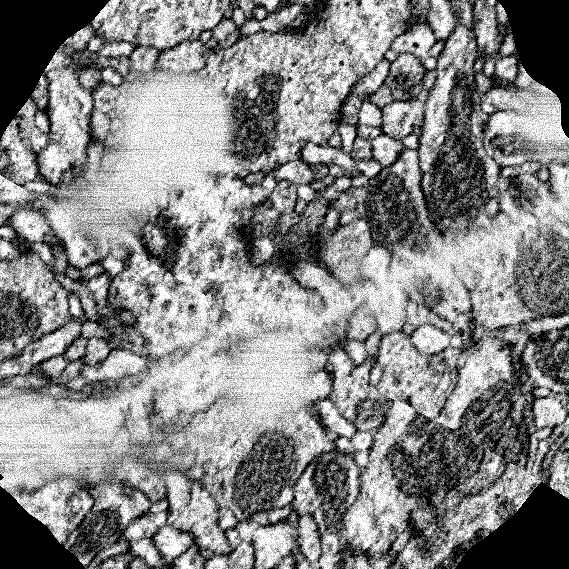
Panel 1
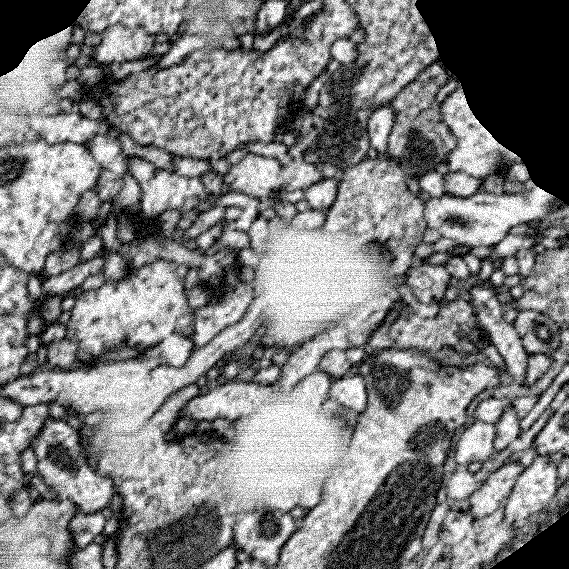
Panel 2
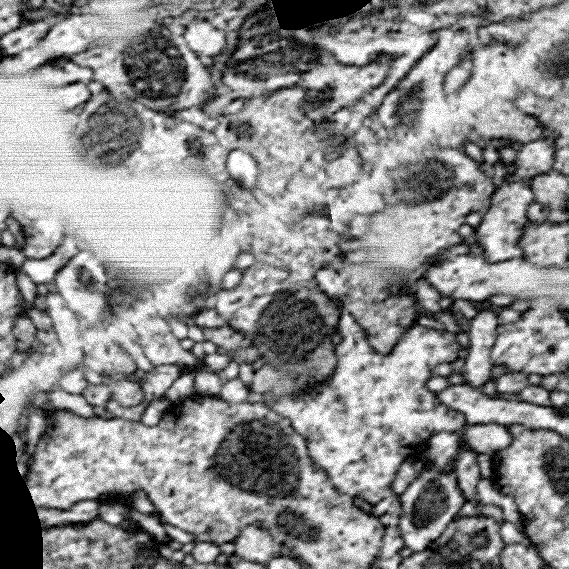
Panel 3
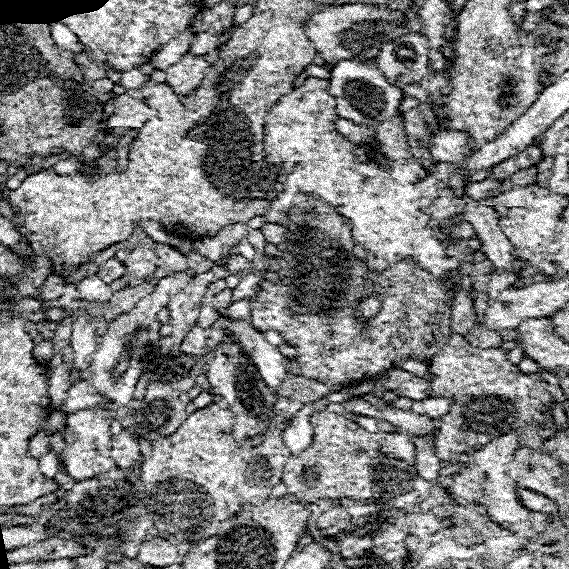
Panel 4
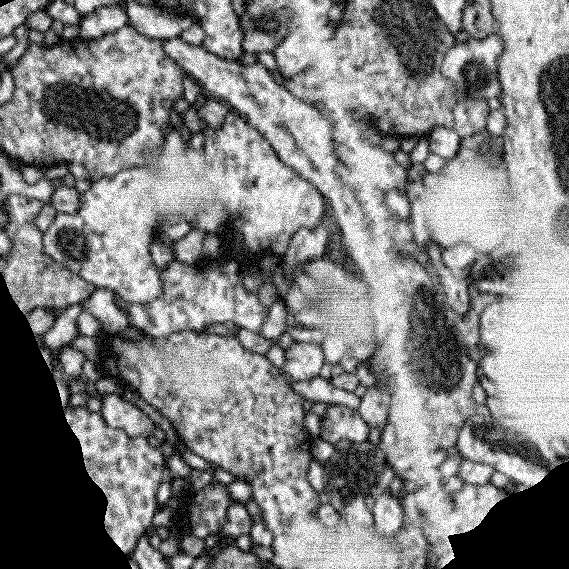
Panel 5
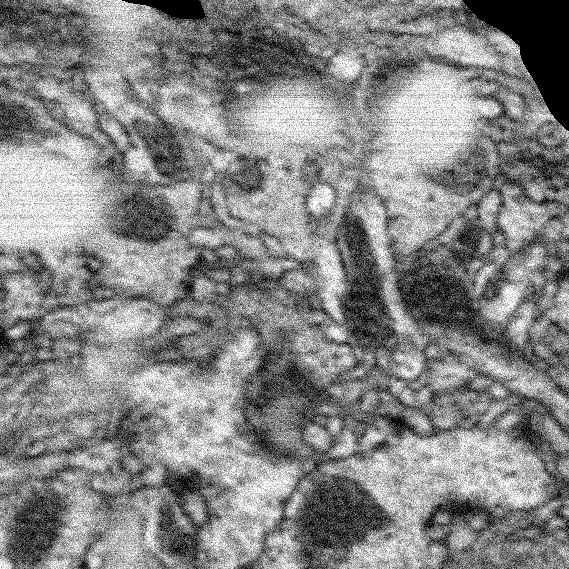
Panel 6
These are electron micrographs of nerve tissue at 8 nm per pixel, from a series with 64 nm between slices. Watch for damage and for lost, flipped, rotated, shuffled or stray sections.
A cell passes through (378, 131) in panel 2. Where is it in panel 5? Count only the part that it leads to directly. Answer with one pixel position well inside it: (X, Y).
(388, 517)

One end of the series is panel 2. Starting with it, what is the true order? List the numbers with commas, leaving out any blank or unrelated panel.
2, 5, 1, 6, 3, 4

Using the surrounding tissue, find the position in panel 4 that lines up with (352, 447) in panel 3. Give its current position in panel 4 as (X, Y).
(307, 136)

